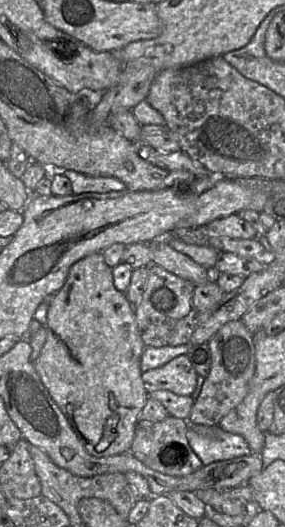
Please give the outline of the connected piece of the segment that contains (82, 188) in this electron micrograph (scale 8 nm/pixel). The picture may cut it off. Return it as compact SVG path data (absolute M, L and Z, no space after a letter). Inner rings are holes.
M48 169L50 173L60 172L64 174L71 182L72 194L82 193L108 193L111 191L125 190L125 184L115 177L94 177L82 174L73 170Z

